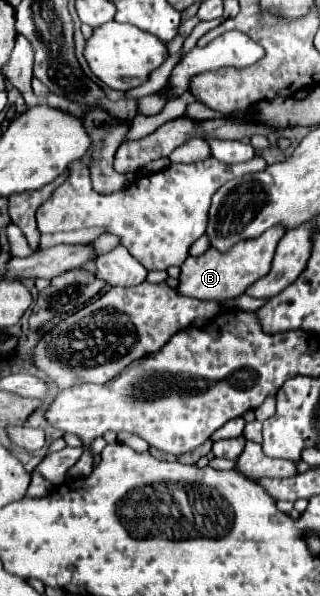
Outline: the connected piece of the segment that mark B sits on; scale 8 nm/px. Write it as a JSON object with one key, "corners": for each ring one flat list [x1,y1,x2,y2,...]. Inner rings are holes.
{"corners":[[276,224,258,238,248,238,248,240,236,242,226,252,220,252,210,246,202,256,188,256,186,262,180,266,182,272,180,272,178,292,184,296,190,296,190,298,216,300,216,302,224,302,224,300,244,294,250,284,254,284,256,280,260,280,264,274,270,272,276,246,284,234,286,234,286,228]]}

